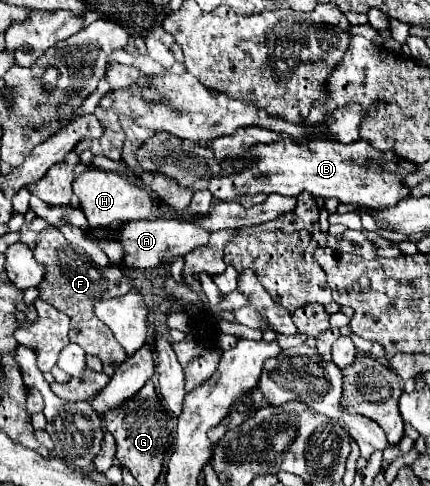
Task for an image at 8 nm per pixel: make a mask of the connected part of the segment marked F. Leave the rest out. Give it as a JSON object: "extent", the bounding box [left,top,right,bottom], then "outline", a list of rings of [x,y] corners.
{"extent":[34,227,132,367],"outline":[[[56,227],[38,233],[34,259],[46,267],[46,277],[42,279],[42,285],[38,285],[40,299],[54,305],[58,311],[70,317],[70,341],[78,343],[86,353],[98,355],[104,365],[112,363],[114,367],[118,367],[122,361],[126,361],[126,353],[122,345],[114,339],[110,329],[94,315],[92,305],[96,299],[128,293],[132,289],[132,279],[116,267],[100,269],[96,263],[84,261],[78,255],[76,247],[70,245]]]}

